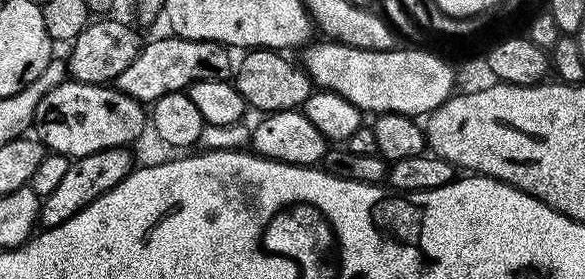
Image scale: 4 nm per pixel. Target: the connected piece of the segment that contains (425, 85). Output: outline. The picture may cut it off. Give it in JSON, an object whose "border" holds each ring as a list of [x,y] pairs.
{"border":[[[312,42],[304,48],[302,66],[318,88],[343,95],[363,113],[407,114],[414,119],[425,117],[454,94],[456,70],[433,53],[400,47],[371,50],[339,42],[320,42]]]}

